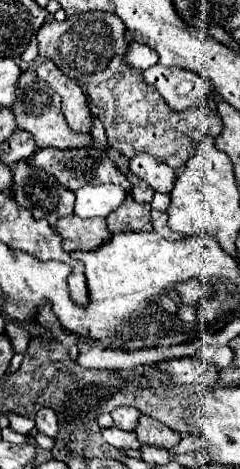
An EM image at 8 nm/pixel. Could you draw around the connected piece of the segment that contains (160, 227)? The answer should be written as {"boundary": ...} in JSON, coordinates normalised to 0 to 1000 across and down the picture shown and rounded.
{"boundary":[[[638,448],[638,452],[629,452],[629,473],[638,473],[638,490],[646,490],[663,503],[679,503],[688,512],[746,512],[746,507],[754,507],[754,499],[713,495],[713,486],[696,486],[696,456],[688,456],[688,452]]]}

